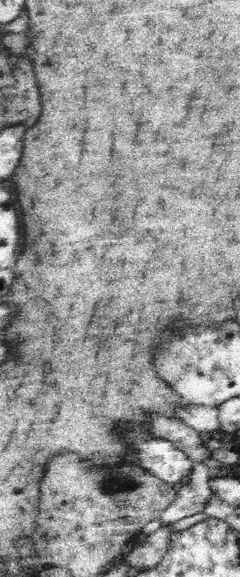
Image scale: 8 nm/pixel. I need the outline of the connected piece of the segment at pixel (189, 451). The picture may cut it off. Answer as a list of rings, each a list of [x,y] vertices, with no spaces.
[[[155,413],[155,415],[149,415],[149,421],[155,435],[174,443],[175,447],[184,451],[190,460],[203,463],[211,456],[211,451],[205,448],[203,441],[199,438],[199,432],[179,418]]]

